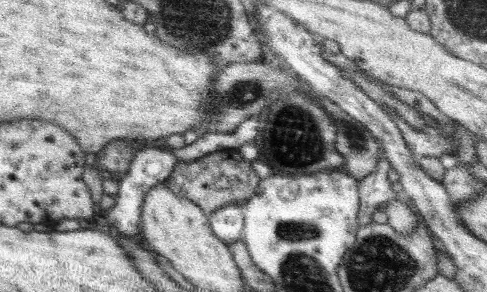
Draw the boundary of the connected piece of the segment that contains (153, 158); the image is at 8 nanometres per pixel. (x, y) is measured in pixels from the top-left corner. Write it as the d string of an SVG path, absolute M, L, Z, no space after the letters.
M148 147L135 153L131 161L131 168L119 181L118 193L116 193L115 205L103 212L112 227L121 233L121 235L138 239L141 236L141 209L144 203L144 195L152 187L163 184L166 179L175 176L180 161L174 154L166 148Z

